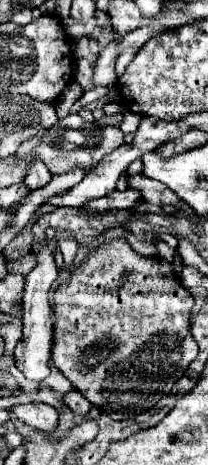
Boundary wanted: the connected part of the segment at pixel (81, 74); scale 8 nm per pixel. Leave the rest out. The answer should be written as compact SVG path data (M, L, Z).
M77 58L73 69L74 80L77 80L84 91L93 90L93 68L91 60L87 58Z

